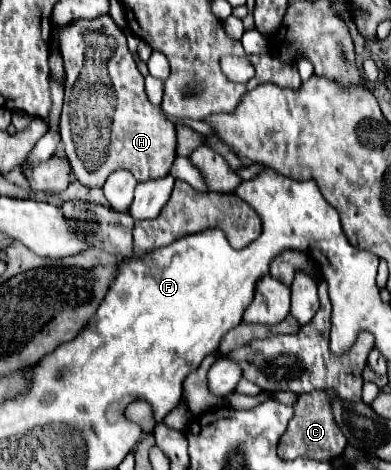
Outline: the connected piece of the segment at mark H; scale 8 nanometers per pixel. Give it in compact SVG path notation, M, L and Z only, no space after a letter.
M99 16L65 26L59 42L67 72L59 132L75 178L83 186L101 188L107 176L121 168L129 170L137 182L167 176L177 156L175 124L149 102L125 32L111 16Z

